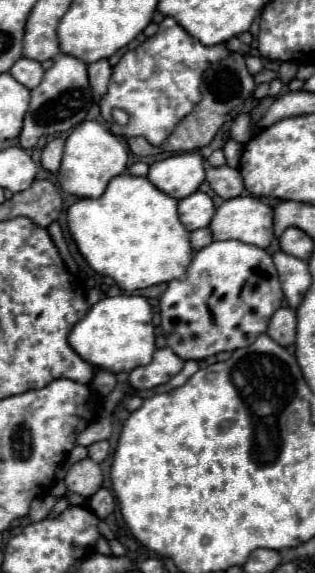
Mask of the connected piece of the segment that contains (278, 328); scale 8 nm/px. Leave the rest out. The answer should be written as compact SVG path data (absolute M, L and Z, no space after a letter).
M281 307L275 311L275 315L271 317L267 335L271 339L275 339L279 345L289 347L295 343L295 327L297 327L297 317L295 317L295 309L291 307Z

